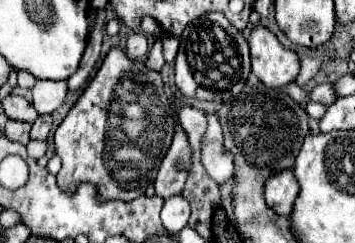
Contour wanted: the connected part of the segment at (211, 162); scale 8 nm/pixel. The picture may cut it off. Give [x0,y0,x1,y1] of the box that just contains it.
[201,113,233,183]

